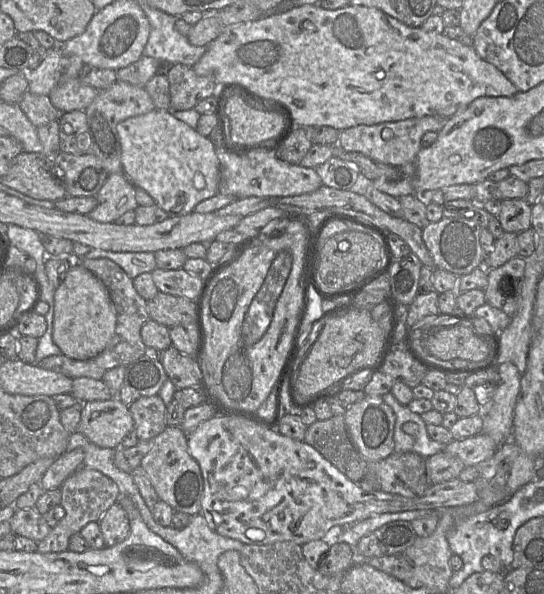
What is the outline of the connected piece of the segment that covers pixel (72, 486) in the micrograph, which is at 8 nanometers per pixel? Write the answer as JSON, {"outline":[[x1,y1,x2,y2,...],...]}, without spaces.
{"outline":[[81,467,69,476,60,487,61,506,65,509,65,516,51,528,50,533,40,542,38,549,40,553,63,552,68,550,69,540,72,535,90,522,98,522,106,511,119,500,120,491,117,484,103,473]]}

